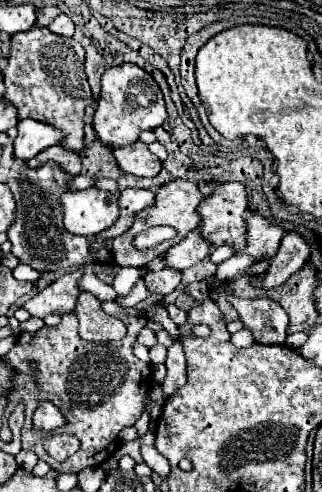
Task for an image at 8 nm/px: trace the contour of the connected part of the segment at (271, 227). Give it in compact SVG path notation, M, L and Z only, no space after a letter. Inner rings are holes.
M249 210L245 212L245 220L249 222L249 246L239 252L249 254L257 260L273 258L283 234L285 234L283 226L267 220L265 216L261 216L257 212L249 212Z

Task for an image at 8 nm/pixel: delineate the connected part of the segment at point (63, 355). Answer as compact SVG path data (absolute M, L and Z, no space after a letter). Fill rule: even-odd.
M115 300L103 302L103 310L111 316L117 316L127 326L127 336L121 340L119 348L113 348L113 342L85 342L79 336L79 322L73 312L61 316L57 326L43 326L41 330L29 334L19 334L15 346L5 356L11 366L19 372L25 372L25 378L15 378L17 390L9 394L9 404L5 414L9 416L17 404L25 404L25 424L23 424L23 450L35 452L39 459L46 461L51 468L61 472L81 472L83 468L97 468L103 460L93 460L95 456L111 456L115 452L115 440L119 432L127 426L133 426L143 412L143 398L147 394L147 382L151 384L151 366L141 362L133 354L133 344L137 334L147 324L147 318L139 314L137 308L129 310L119 306ZM29 376L39 394L31 392ZM53 400L61 406L67 416L67 434L79 438L81 448L69 456L65 462L57 462L44 449L42 443L48 433L37 431L31 424L31 414L37 408L37 402Z

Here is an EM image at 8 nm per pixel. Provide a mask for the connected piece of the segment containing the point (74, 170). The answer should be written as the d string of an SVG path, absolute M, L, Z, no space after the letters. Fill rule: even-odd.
M49 146L45 150L41 150L35 158L31 158L27 162L27 166L41 166L45 162L57 162L65 172L77 176L81 172L81 154L65 148L65 146Z

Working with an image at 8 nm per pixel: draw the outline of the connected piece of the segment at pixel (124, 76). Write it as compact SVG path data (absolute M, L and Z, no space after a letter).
M119 64L101 76L101 94L99 104L93 116L93 128L99 134L99 140L107 144L109 148L127 146L133 144L143 130L153 130L161 126L167 120L167 108L163 94L153 80L151 74L147 74L137 64Z

